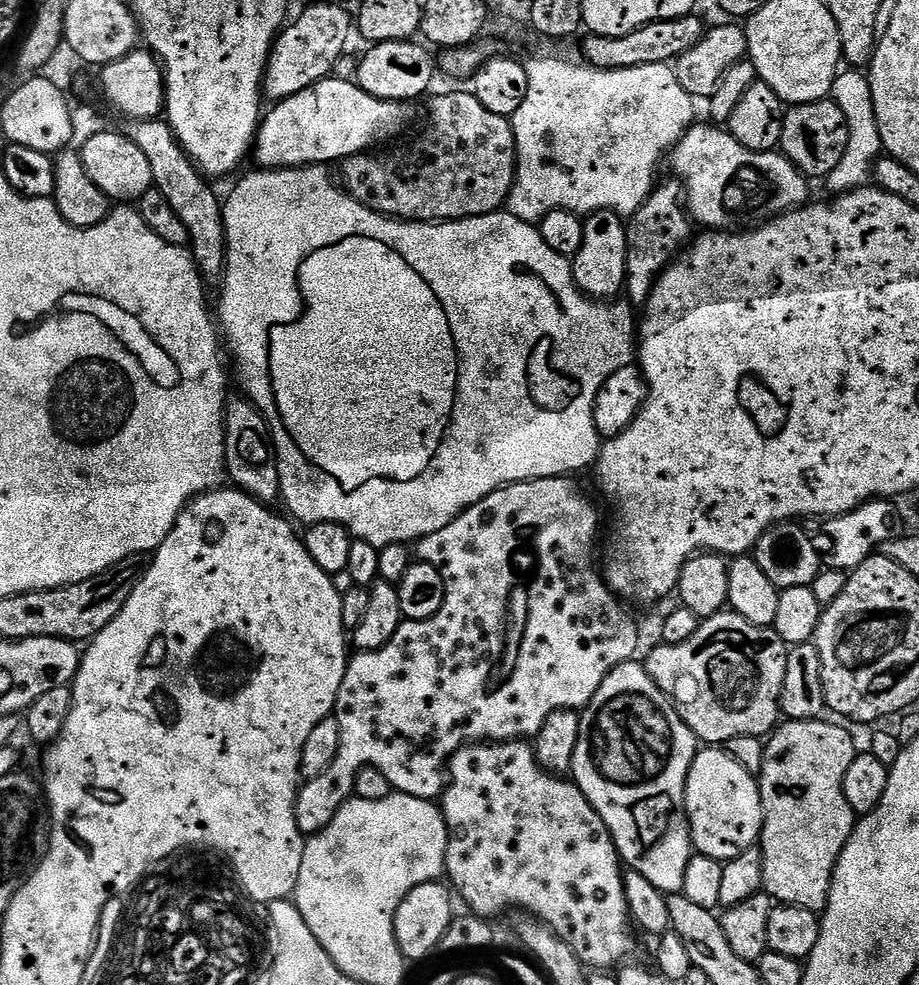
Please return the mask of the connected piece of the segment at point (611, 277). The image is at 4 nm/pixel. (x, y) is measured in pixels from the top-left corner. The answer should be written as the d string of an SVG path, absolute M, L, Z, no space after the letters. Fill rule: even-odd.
M594 212L584 220L584 233L582 234L582 246L578 254L571 257L572 277L585 296L592 297L593 300L601 302L611 301L613 298L625 291L628 275L626 266L628 265L628 226L625 217L619 216L617 212Z

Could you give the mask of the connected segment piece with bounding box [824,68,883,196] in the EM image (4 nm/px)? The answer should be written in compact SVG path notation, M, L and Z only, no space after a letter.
M852 68L837 73L831 99L842 110L842 114L845 114L847 124L846 154L842 156L842 160L838 162L830 175L824 178L824 184L832 191L829 193L837 196L865 187L869 183L875 171L875 162L883 153L883 144L874 111L873 91L870 90L869 80L865 73Z

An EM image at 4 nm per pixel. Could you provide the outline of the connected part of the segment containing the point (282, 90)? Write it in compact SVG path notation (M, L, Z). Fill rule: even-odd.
M312 4L294 20L276 37L272 53L268 56L262 92L272 102L290 98L331 77L338 58L345 55L348 35L354 32L353 13L351 16L340 4Z

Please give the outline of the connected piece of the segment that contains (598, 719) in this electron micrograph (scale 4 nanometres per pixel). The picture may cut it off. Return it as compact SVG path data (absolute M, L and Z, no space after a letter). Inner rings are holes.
M643 663L620 664L598 686L598 694L583 709L578 730L578 746L574 746L571 779L606 822L608 833L621 861L631 871L642 874L646 882L658 886L667 897L683 893L686 866L694 854L688 811L684 805L688 771L698 751L696 736L680 717L680 709L650 678Z

